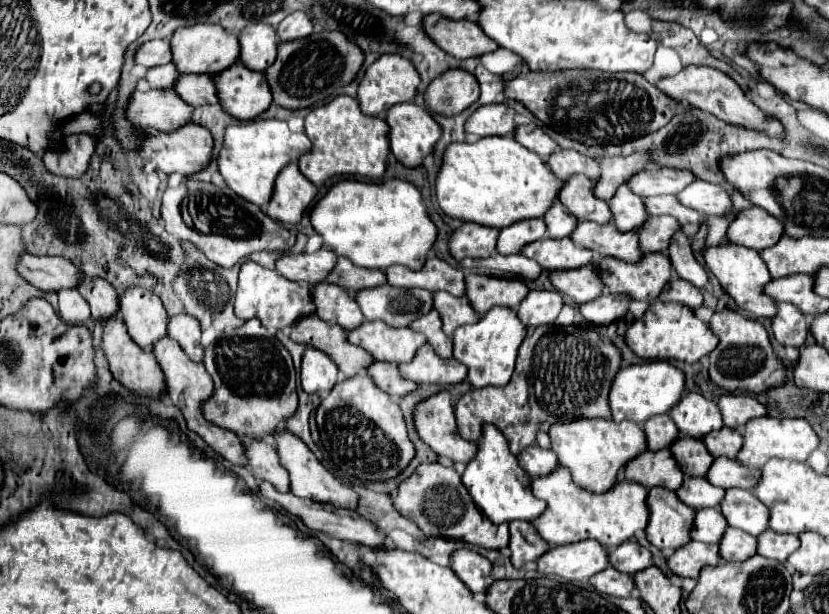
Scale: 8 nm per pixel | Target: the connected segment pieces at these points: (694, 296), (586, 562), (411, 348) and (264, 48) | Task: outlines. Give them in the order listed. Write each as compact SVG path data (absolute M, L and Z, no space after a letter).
M674 279L660 293L660 301L664 301L664 303L676 301L676 303L682 303L682 305L686 305L690 309L698 309L702 305L702 291L698 287L694 287L694 285L690 285L688 281Z
M586 539L570 545L556 545L542 559L536 561L538 571L544 575L560 575L568 581L590 579L592 575L604 571L608 563L606 547L594 539Z
M366 321L358 329L350 331L350 341L368 351L376 361L408 363L416 351L426 345L426 337L408 327L396 329L382 321Z
M268 23L248 25L240 37L242 57L240 61L254 71L266 71L276 61L276 51L280 45L278 33Z

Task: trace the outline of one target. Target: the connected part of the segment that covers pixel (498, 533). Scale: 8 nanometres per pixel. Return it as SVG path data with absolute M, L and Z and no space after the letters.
M442 463L420 465L416 473L398 487L394 507L404 517L414 521L426 537L460 539L464 543L496 551L508 547L510 541L508 525L490 525L490 521L486 521L486 517L482 517L480 509L474 505L468 489L462 485L462 479L454 471L454 467L446 467Z

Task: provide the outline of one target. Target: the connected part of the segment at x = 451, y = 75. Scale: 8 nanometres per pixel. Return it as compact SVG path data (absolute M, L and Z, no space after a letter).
M448 69L442 77L436 77L426 89L426 105L428 109L440 115L458 115L476 103L480 97L478 79L462 69Z

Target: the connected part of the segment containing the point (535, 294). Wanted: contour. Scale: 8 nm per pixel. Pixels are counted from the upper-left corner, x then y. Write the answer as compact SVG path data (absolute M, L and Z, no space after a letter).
M530 291L526 301L518 307L518 317L524 325L536 327L556 321L562 307L564 301L558 291Z

